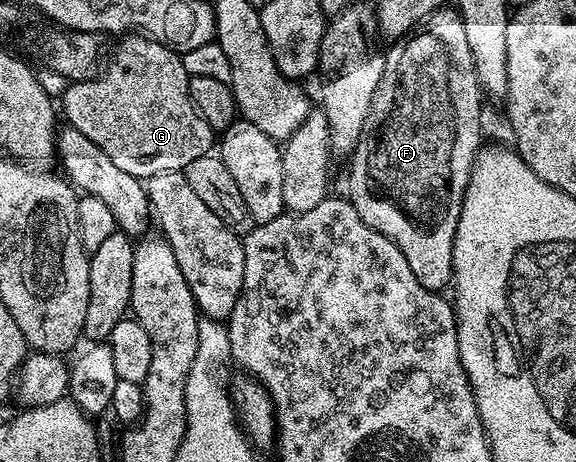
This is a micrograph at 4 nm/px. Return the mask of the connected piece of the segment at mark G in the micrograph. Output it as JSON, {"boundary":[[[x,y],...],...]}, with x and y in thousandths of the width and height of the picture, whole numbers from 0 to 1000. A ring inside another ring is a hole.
{"boundary":[[[222,74],[214,80],[215,87],[201,104],[201,115],[193,115],[191,128],[186,132],[184,145],[175,154],[172,165],[165,165],[161,173],[134,173],[120,180],[108,201],[111,214],[111,234],[108,225],[108,251],[116,266],[130,281],[141,284],[165,316],[174,318],[184,329],[186,340],[210,368],[229,377],[241,385],[255,385],[267,377],[288,377],[288,368],[302,368],[304,372],[318,372],[321,364],[330,359],[330,351],[337,351],[337,342],[351,342],[363,335],[372,320],[372,288],[365,271],[356,264],[344,247],[344,238],[333,227],[333,214],[326,201],[326,154],[319,141],[314,115],[302,113],[299,106],[278,95],[273,87],[264,87],[259,78],[248,74]]]}

